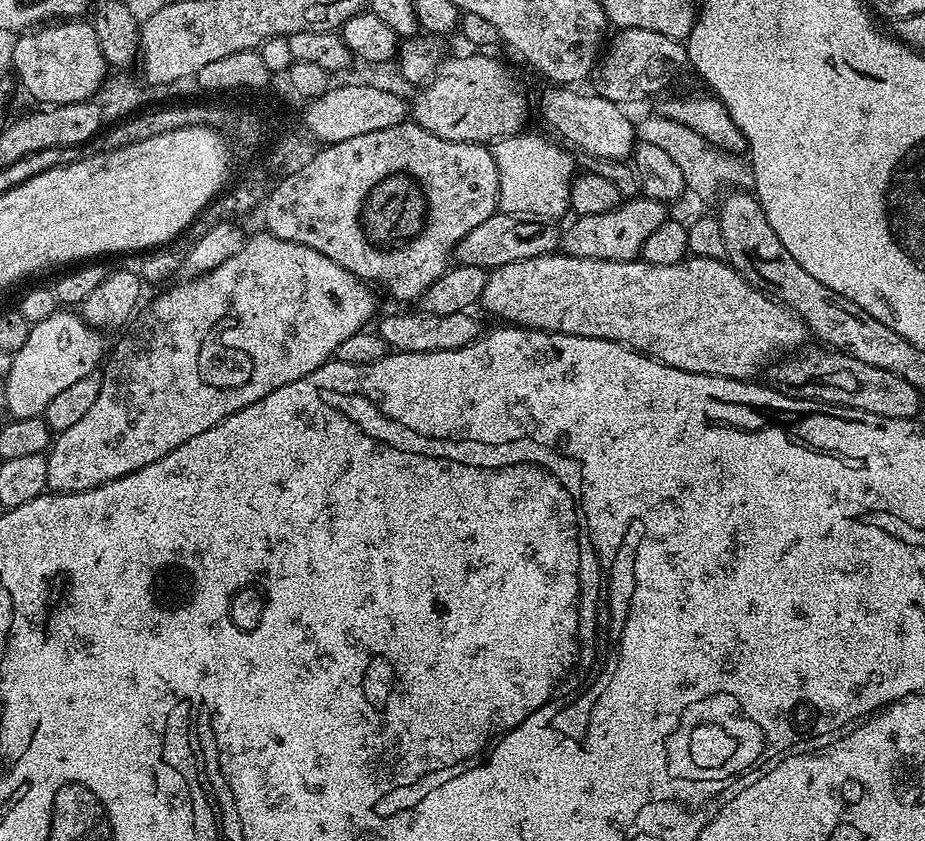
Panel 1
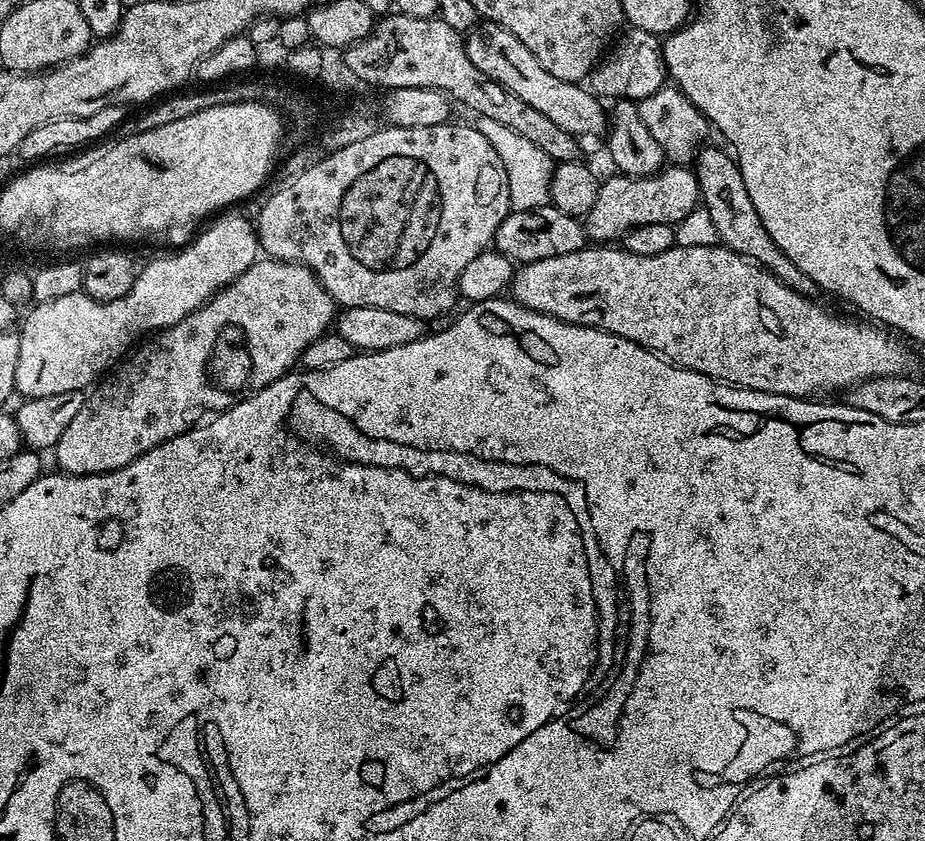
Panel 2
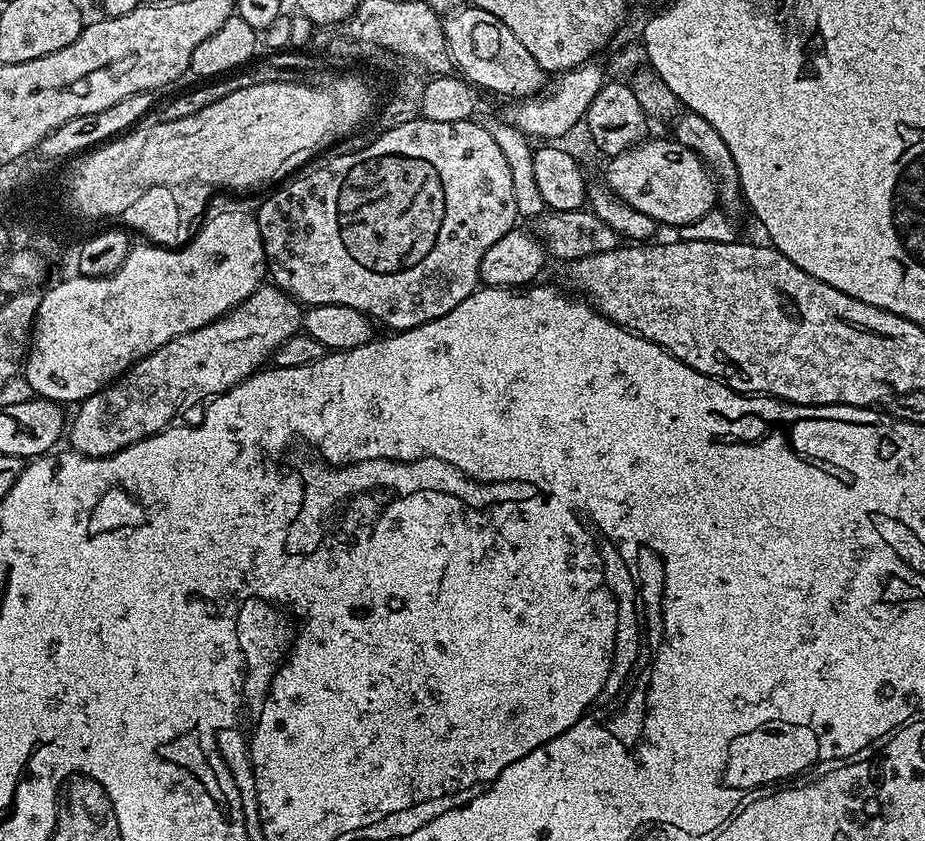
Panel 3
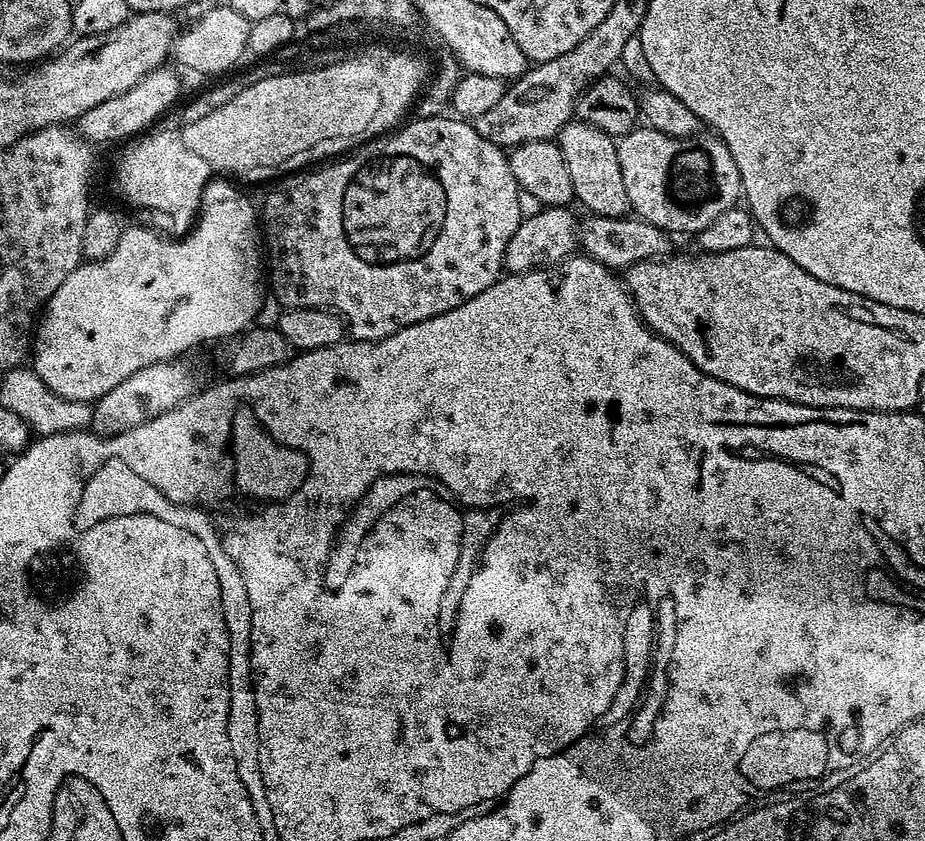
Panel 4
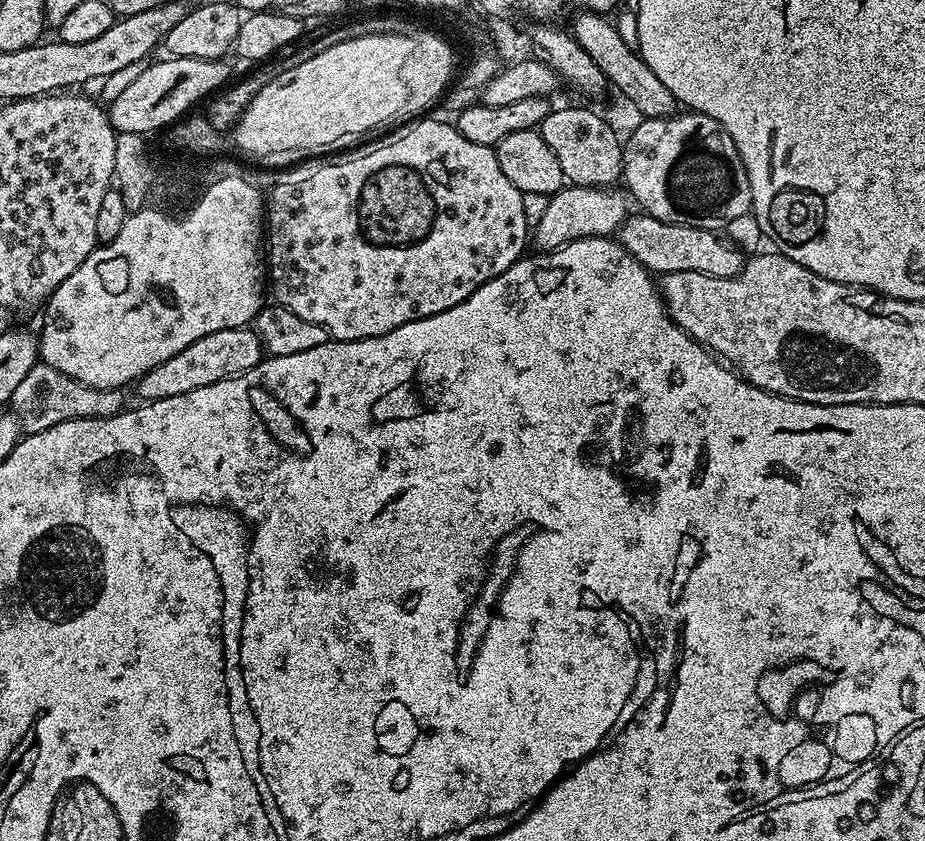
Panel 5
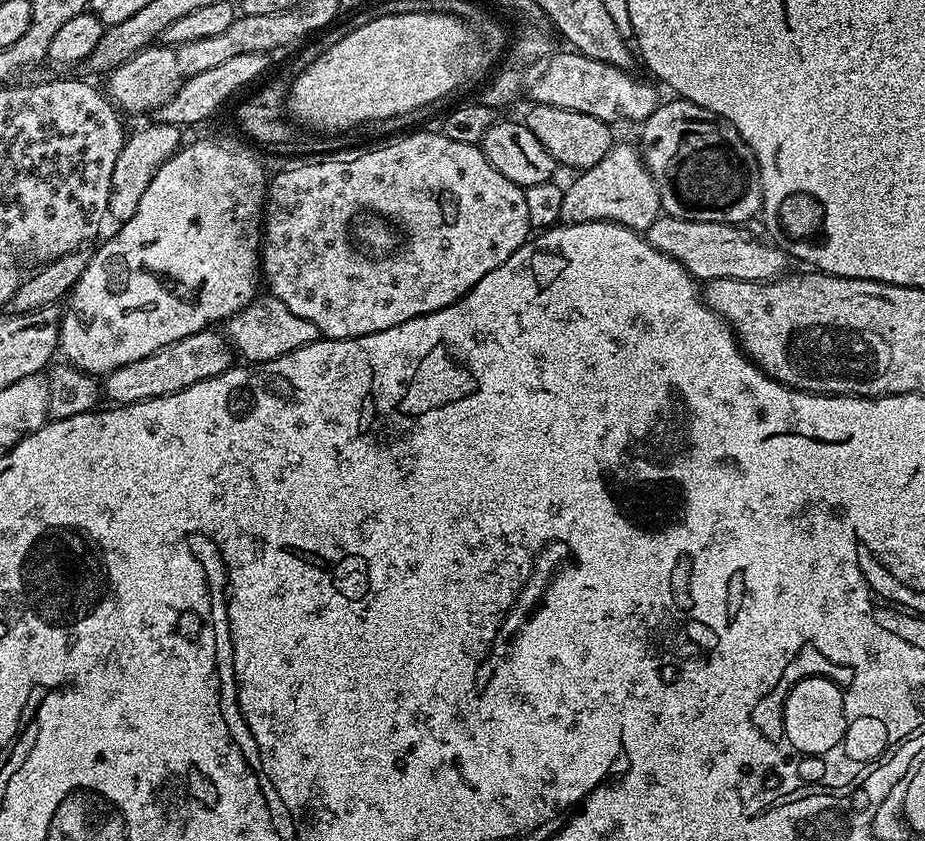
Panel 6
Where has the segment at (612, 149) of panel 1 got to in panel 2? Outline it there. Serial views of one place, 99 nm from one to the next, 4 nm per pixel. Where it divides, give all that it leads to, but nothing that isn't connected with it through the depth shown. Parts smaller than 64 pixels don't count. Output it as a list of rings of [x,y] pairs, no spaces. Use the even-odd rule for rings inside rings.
[[[484,22],[467,33],[464,45],[466,54],[470,54],[470,62],[478,66],[482,75],[506,86],[510,94],[518,94],[522,102],[546,114],[554,126],[562,126],[562,130],[577,138],[605,131],[606,108],[603,108],[601,98],[579,83],[571,84],[562,78],[554,78],[554,74],[550,74],[546,66],[542,66],[542,62],[538,62],[538,58],[534,58],[534,54],[530,54],[514,34],[510,34],[510,30]]]

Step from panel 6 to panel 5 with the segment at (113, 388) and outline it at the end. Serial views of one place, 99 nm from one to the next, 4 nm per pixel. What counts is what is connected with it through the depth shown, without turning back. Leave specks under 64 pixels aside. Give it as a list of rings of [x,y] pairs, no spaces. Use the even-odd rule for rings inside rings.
[[[251,327],[231,328],[230,330],[214,330],[214,334],[206,334],[206,338],[198,338],[198,342],[190,342],[186,350],[178,350],[174,358],[166,358],[154,370],[135,381],[134,389],[141,401],[161,400],[174,394],[190,394],[190,390],[198,390],[202,386],[210,386],[214,382],[229,380],[249,372],[266,353],[260,336]]]

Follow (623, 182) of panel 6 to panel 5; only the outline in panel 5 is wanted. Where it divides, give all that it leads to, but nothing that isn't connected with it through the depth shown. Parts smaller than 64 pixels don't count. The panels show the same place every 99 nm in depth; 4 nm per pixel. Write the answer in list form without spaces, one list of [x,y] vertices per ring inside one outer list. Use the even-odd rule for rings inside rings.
[[[577,184],[560,188],[549,196],[546,211],[542,213],[542,222],[534,226],[534,244],[541,253],[552,252],[555,248],[580,240],[584,236],[611,237],[624,225],[624,219],[630,215],[630,200],[623,191],[610,188],[583,188]]]

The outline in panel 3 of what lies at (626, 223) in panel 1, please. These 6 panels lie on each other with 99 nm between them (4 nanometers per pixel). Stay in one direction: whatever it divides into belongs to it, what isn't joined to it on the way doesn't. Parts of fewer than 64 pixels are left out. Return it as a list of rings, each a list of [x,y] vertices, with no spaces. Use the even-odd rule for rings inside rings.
[[[675,138],[652,139],[645,139],[607,161],[608,169],[603,179],[608,191],[622,203],[634,206],[634,210],[650,214],[660,226],[692,223],[715,209],[718,204],[717,181],[694,150],[682,146]]]

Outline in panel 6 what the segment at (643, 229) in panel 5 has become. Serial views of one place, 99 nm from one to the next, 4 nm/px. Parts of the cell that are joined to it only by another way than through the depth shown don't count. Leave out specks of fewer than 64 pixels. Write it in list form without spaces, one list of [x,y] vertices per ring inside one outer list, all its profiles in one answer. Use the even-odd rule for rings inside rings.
[[[662,214],[650,225],[646,238],[654,250],[672,256],[674,262],[681,264],[697,282],[718,278],[778,280],[789,271],[788,253],[771,242],[756,239],[744,226],[722,222],[694,222]]]

